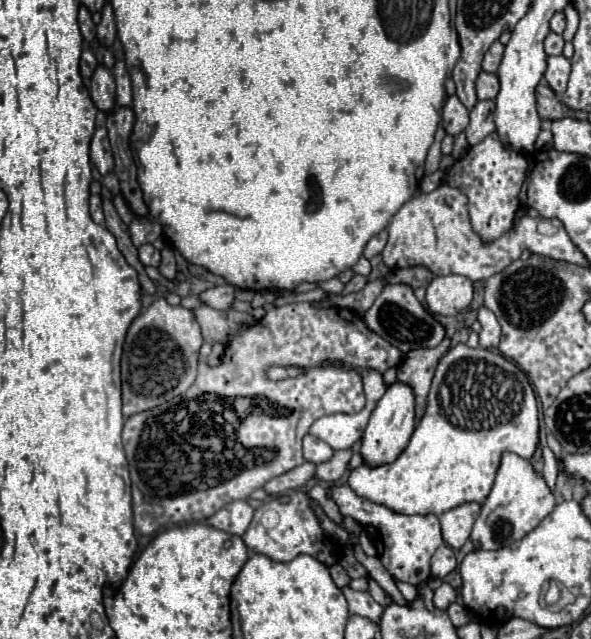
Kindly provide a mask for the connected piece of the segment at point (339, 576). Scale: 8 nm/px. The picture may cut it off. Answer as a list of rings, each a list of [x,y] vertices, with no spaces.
[[[332,564],[332,566],[330,566],[330,576],[334,578],[334,584],[336,584],[338,588],[350,584],[350,576],[346,574],[346,570],[344,570],[340,564]]]

